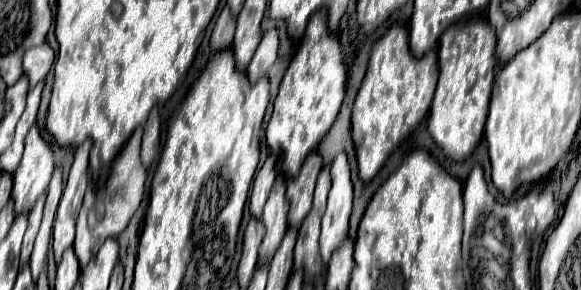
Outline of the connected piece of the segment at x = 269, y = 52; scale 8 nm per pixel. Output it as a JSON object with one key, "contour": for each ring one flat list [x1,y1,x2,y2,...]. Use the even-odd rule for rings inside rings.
{"contour":[[268,29,262,35,262,41,260,41,260,45,258,45,248,69,246,69,248,81,256,83,262,75,266,75,268,69,274,65,276,55,278,55,278,31,276,29]]}

